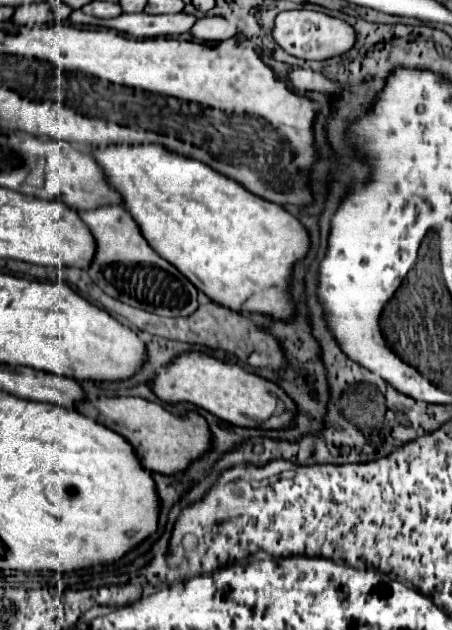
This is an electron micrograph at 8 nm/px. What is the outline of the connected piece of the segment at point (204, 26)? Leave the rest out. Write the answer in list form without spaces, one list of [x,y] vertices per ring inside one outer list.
[[[206,16],[206,18],[200,18],[192,30],[196,40],[200,42],[220,42],[220,40],[226,40],[226,38],[232,38],[236,34],[236,26],[230,24],[226,18],[222,16]]]

